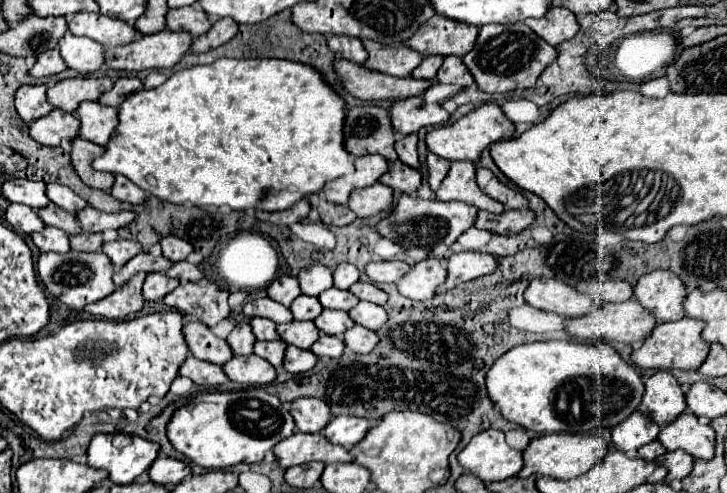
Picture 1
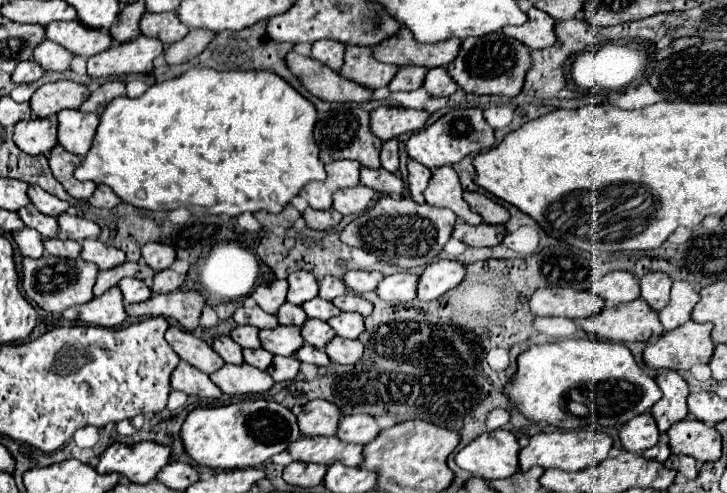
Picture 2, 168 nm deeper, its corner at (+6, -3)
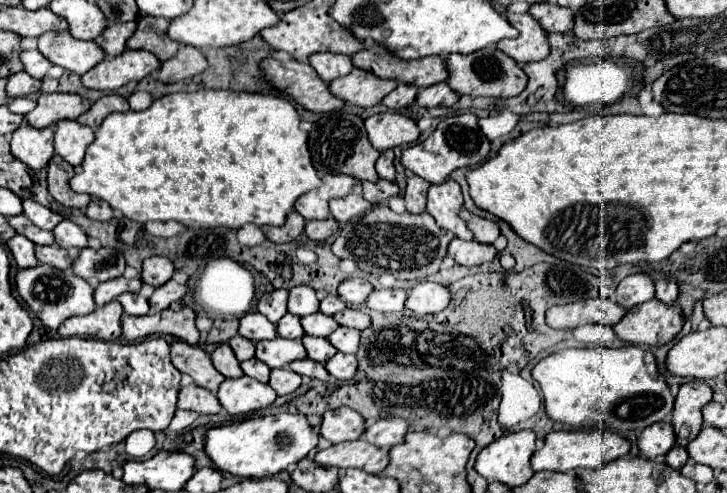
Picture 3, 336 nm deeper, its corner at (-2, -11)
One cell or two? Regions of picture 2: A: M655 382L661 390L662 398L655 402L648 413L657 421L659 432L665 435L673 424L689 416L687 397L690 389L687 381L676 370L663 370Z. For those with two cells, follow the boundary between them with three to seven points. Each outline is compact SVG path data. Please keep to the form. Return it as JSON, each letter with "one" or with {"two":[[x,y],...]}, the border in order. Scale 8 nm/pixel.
{"A":"one"}

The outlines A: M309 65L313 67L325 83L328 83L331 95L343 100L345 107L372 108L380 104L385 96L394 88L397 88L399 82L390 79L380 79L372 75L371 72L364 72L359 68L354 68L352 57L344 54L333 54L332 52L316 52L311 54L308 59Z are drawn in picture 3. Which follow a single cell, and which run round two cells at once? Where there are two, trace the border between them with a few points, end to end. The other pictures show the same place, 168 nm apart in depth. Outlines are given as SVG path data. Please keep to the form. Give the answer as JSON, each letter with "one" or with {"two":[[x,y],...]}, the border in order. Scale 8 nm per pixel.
{"A":{"two":[[353,67],[345,75],[335,77],[328,83]]}}

